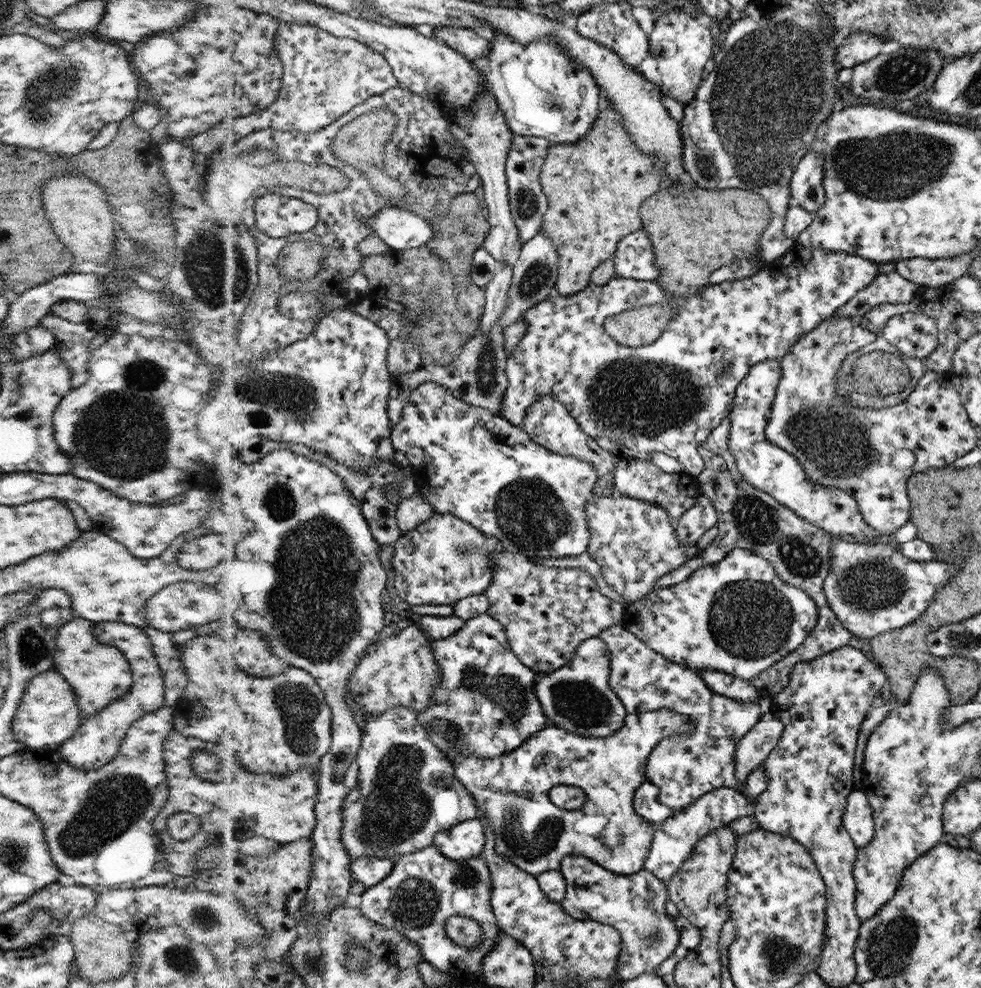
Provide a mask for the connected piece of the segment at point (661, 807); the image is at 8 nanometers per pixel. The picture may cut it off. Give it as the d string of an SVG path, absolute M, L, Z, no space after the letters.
M646 780L636 790L633 800L635 811L653 825L660 825L675 814L670 805L664 805L658 798L659 785Z

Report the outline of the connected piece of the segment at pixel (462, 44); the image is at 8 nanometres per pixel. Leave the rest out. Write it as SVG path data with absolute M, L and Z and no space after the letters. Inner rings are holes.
M440 25L431 27L430 30L433 31L433 36L451 45L452 48L463 53L472 61L477 58L484 58L487 56L487 52L491 50L490 41L469 28Z

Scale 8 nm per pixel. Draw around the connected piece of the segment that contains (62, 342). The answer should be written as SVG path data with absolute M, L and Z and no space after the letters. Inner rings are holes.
M46 314L41 324L52 331L56 342L53 349L70 368L72 373L72 390L80 388L88 381L88 357L90 342L97 334L98 328L92 324L74 324L58 315Z

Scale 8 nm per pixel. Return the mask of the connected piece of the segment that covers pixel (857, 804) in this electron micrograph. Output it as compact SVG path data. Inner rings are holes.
M862 787L851 792L843 824L858 847L867 846L875 838L875 811Z

